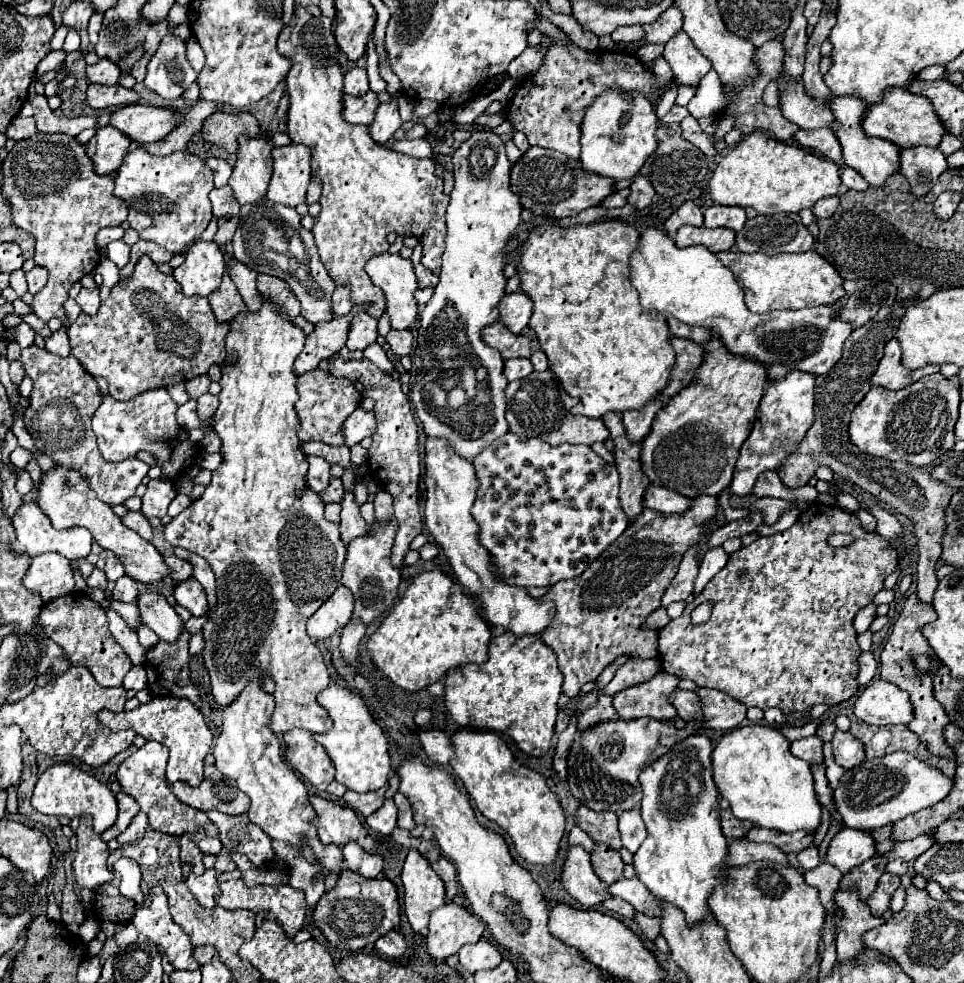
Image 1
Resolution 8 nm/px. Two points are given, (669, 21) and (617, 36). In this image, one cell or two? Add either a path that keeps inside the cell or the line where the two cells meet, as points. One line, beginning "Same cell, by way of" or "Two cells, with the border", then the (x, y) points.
Two cells, with the border (628, 45), (643, 39), (643, 37), (645, 36), (645, 32), (642, 28), (642, 25)

